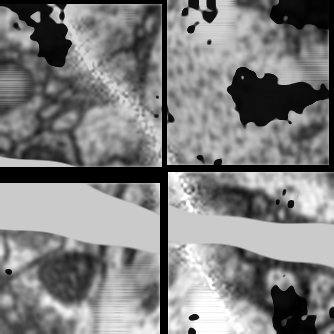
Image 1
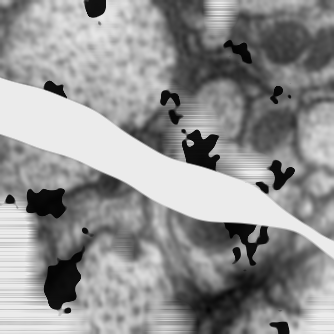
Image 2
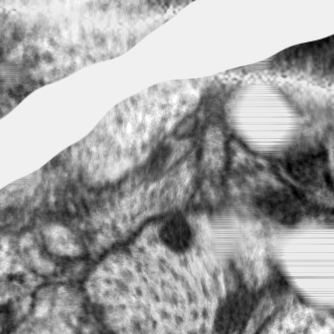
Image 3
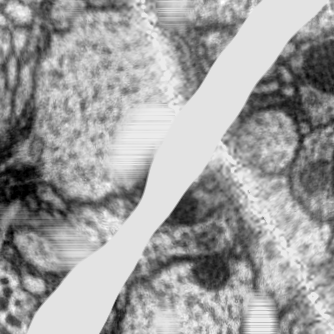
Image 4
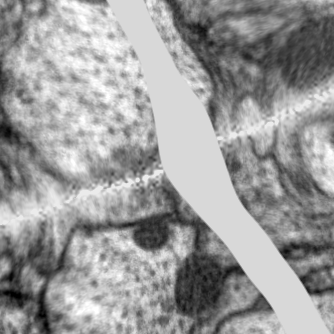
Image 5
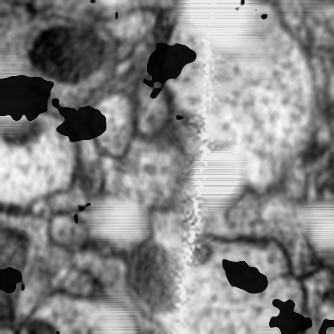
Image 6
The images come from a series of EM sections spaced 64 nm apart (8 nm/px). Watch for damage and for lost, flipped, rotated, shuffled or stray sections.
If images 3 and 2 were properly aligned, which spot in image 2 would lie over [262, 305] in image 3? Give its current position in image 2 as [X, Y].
[221, 308]

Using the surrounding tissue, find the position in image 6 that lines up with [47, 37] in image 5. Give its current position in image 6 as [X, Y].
[280, 47]

